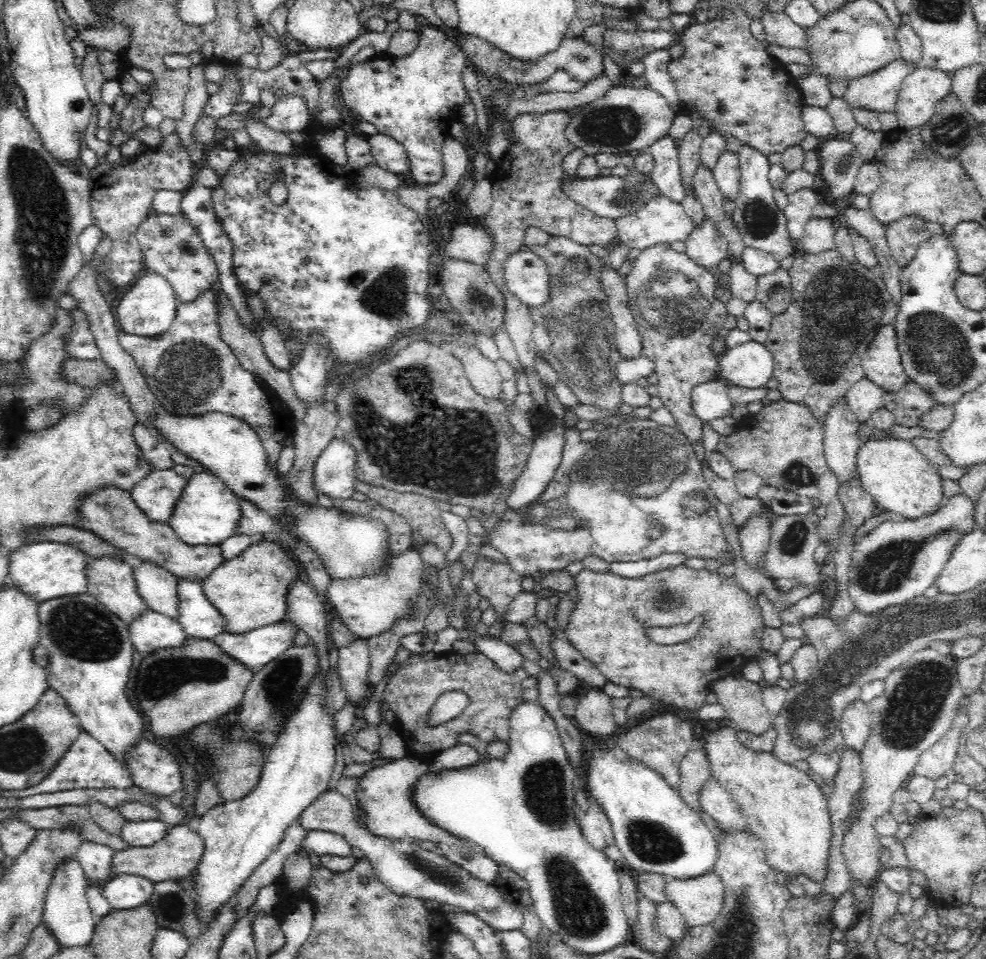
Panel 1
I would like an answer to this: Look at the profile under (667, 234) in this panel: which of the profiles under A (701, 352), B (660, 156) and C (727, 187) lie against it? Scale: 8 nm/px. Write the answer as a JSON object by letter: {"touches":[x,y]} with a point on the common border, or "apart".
{"A":{"touches":[656,243]},"B":{"touches":[669,198]},"C":"apart"}

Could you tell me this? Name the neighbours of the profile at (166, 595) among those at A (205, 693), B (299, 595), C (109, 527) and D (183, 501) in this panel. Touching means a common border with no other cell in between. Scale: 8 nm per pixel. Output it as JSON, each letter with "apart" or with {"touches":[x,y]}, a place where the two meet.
{"A":"apart","B":"apart","C":{"touches":[157,564]},"D":"apart"}

